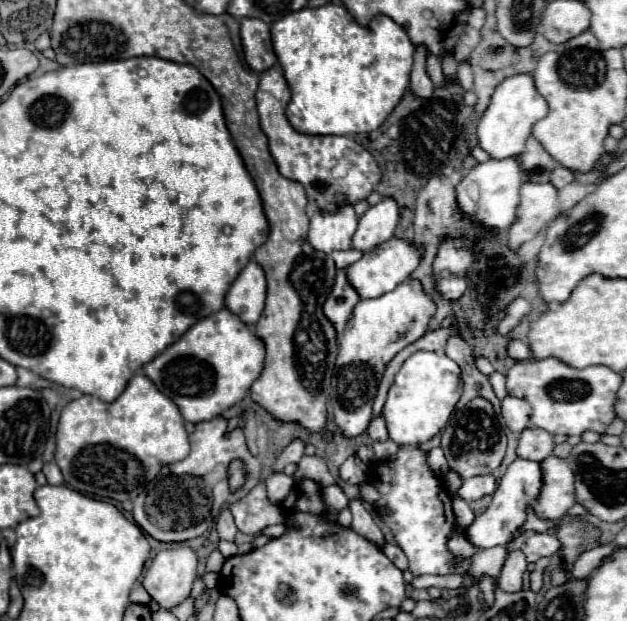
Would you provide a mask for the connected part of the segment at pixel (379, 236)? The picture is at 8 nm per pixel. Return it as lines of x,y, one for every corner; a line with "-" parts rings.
383,199
375,207
369,207
359,219
359,227
353,235
353,249
371,251
379,243
385,243
393,237
393,231
399,221
397,203
393,199

